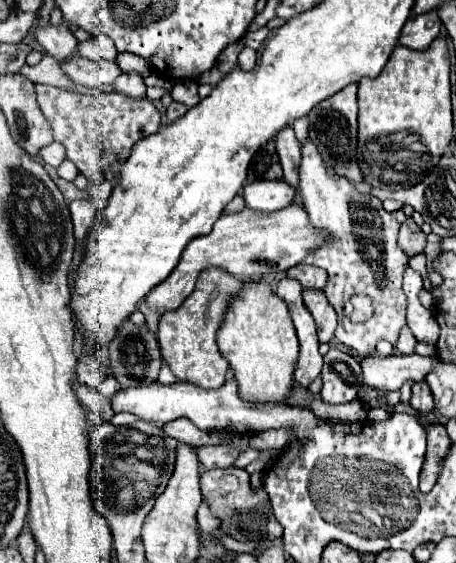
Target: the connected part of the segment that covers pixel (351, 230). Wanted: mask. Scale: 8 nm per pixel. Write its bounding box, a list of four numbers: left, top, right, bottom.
[298,142,408,358]

